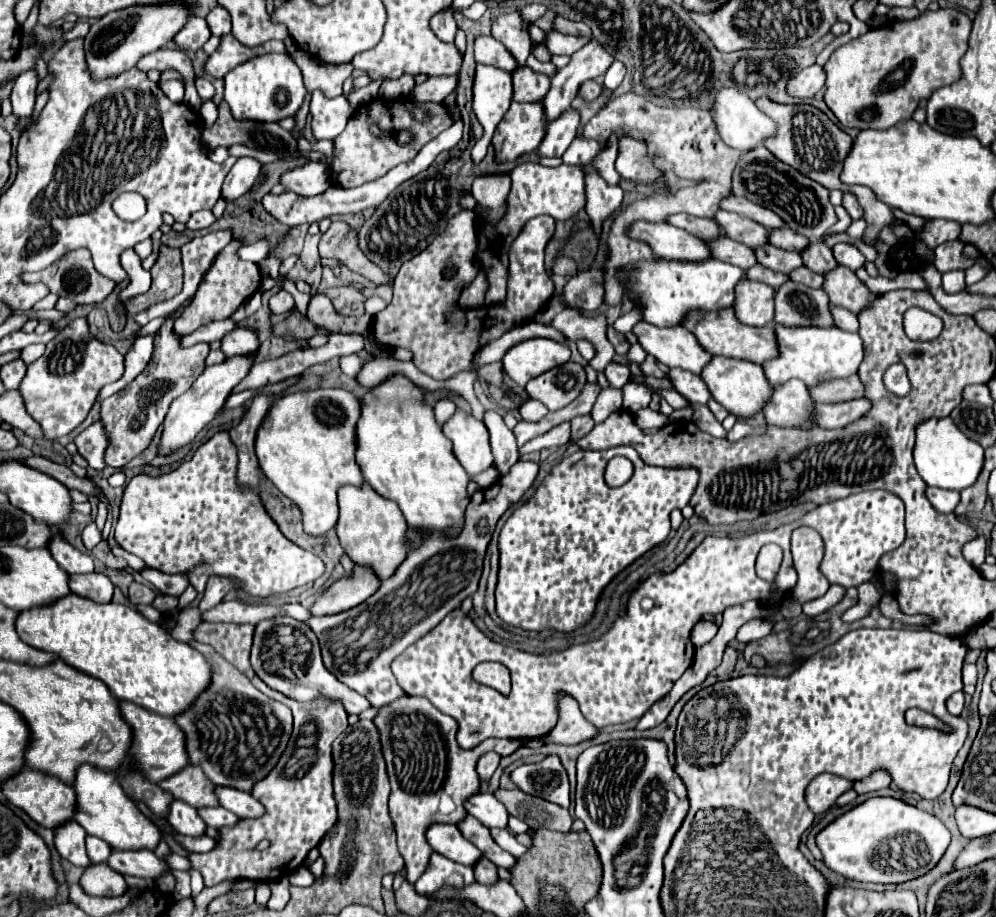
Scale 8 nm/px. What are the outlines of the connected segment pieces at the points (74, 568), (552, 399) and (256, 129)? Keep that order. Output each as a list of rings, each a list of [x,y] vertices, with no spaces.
[[[52,536],[48,550],[52,554],[52,558],[68,572],[68,574],[82,574],[82,572],[90,572],[94,570],[94,560],[90,554],[84,554],[80,550],[76,550],[70,542],[62,540],[62,536]]]
[[[568,360],[526,384],[530,398],[540,400],[548,410],[560,410],[570,404],[584,388],[586,372],[580,364]]]
[[[226,102],[218,106],[218,112],[220,116],[214,126],[206,128],[202,134],[204,144],[246,144],[248,148],[280,154],[282,158],[294,158],[298,154],[298,144],[280,138],[280,124],[232,120]]]

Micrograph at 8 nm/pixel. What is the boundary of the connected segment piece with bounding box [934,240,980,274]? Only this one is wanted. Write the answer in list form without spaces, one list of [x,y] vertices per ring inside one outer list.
[[[960,240],[954,242],[944,242],[934,250],[934,266],[940,274],[948,272],[948,270],[968,270],[970,266],[974,266],[980,256],[976,260],[966,260],[964,258],[964,244]]]

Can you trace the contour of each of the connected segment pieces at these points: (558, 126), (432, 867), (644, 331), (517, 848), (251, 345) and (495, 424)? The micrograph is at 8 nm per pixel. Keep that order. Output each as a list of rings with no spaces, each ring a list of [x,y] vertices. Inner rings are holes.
[[[572,108],[570,112],[564,112],[564,116],[560,116],[556,122],[550,122],[546,126],[546,136],[538,148],[538,156],[540,158],[562,156],[568,150],[570,142],[574,140],[578,124],[580,124],[580,116]]]
[[[432,852],[430,860],[428,860],[428,868],[426,872],[416,880],[414,888],[418,894],[432,894],[436,890],[440,890],[442,886],[450,884],[450,886],[468,886],[474,882],[472,876],[472,868],[458,864],[454,860],[448,860],[446,856],[440,856],[438,852]]]
[[[640,320],[632,332],[644,352],[668,368],[684,368],[700,374],[712,358],[712,354],[708,354],[686,328],[656,328]]]
[[[492,828],[490,834],[492,834],[494,842],[496,842],[500,848],[504,848],[506,852],[510,852],[512,856],[518,858],[518,856],[522,856],[522,854],[526,852],[526,846],[518,844],[516,838],[514,838],[514,834],[510,834],[508,828]]]
[[[236,328],[222,338],[222,350],[226,356],[250,356],[260,348],[258,336],[246,328]]]
[[[494,410],[484,412],[484,424],[490,432],[490,446],[494,452],[496,468],[500,474],[506,474],[510,466],[518,460],[518,446],[512,430],[504,424],[502,416]]]

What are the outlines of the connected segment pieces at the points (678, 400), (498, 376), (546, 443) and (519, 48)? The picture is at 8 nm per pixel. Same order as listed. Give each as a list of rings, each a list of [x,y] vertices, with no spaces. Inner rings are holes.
[[[650,388],[650,390],[662,396],[675,410],[690,405],[690,403],[674,389],[656,390],[656,388]]]
[[[502,362],[496,364],[488,364],[484,368],[478,368],[480,378],[484,378],[486,382],[492,382],[496,386],[502,386]]]
[[[564,422],[564,424],[558,424],[556,428],[552,428],[550,432],[542,434],[540,438],[534,438],[530,440],[526,446],[522,446],[520,450],[526,450],[528,452],[538,452],[542,448],[552,448],[552,446],[564,446],[568,444],[570,440],[570,422]]]
[[[518,10],[498,16],[492,24],[492,36],[498,42],[502,42],[504,46],[508,46],[512,56],[516,56],[518,64],[522,64],[522,66],[526,64],[526,58],[532,48],[528,26],[530,24],[522,18],[522,14]]]

